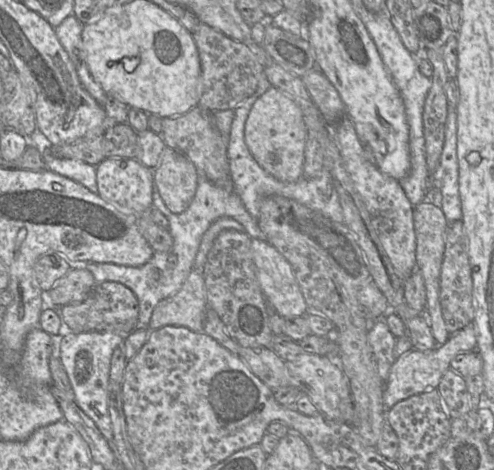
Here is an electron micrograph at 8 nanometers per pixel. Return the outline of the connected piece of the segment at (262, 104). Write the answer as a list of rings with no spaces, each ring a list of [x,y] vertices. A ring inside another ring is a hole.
[[[271,86],[253,104],[245,124],[245,142],[256,162],[270,175],[282,182],[296,182],[303,176],[308,131],[301,109],[285,93]]]

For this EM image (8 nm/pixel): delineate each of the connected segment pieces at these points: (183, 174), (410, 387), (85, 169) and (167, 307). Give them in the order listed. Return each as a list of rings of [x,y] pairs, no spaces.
[[[166,147],[158,166],[152,170],[155,186],[167,208],[174,214],[183,213],[192,202],[198,186],[199,175],[194,164],[181,152]]]
[[[473,323],[463,327],[449,339],[441,344],[435,345],[431,351],[419,351],[412,348],[405,354],[397,357],[392,364],[388,378],[384,386],[384,404],[386,409],[390,409],[401,400],[413,395],[437,389],[440,379],[444,372],[450,368],[451,360],[461,352],[472,351],[477,347],[476,329]]]
[[[45,148],[43,151],[43,160],[48,170],[80,183],[93,193],[98,193],[96,184],[96,166],[78,160],[57,158],[52,155],[51,148]]]
[[[193,269],[181,289],[161,300],[154,308],[148,329],[182,326],[194,332],[204,332],[207,290],[203,270]]]

